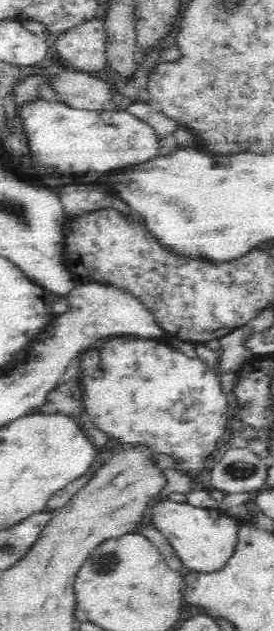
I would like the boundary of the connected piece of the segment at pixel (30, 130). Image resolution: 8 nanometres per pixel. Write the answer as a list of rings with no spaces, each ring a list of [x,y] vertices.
[[[40,98],[24,103],[17,113],[24,129],[32,168],[47,173],[52,179],[60,181],[62,186],[94,183],[114,169],[147,163],[160,149],[154,130],[126,109],[80,110]]]

